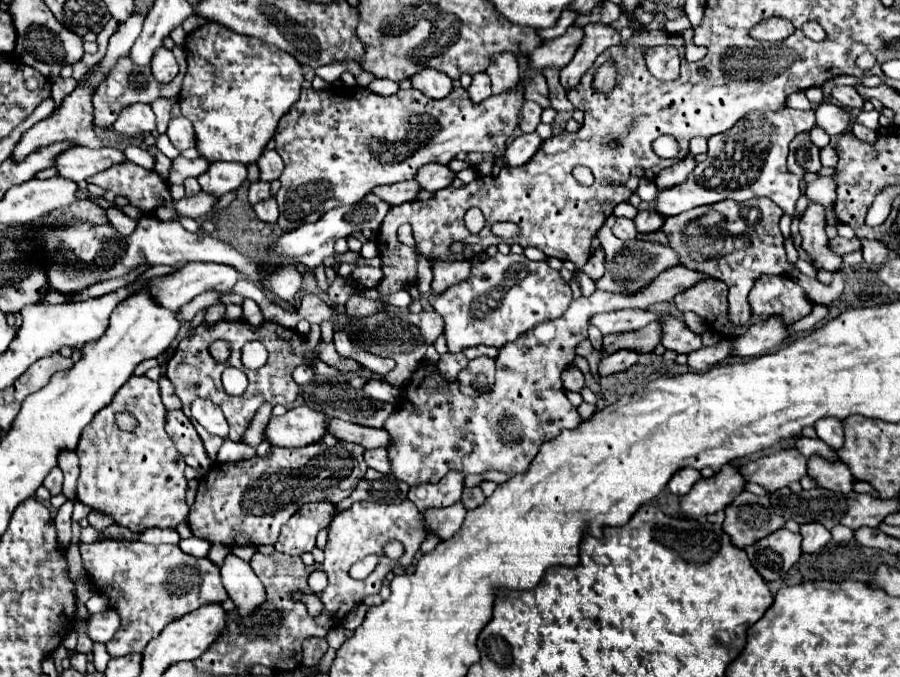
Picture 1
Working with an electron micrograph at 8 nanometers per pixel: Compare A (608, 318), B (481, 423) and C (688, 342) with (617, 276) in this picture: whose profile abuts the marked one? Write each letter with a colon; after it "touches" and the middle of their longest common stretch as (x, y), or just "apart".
A: apart
B: touches (642, 288)
C: apart

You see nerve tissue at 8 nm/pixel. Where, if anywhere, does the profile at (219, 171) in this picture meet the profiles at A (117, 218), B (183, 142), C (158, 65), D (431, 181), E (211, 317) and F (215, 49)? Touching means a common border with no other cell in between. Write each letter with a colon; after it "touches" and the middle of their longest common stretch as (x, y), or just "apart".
A: apart
B: apart
C: apart
D: apart
E: apart
F: touches (229, 161)

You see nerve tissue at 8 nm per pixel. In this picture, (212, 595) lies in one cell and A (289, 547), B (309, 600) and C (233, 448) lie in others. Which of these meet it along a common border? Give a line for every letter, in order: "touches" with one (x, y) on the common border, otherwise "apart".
A: apart
B: apart
C: apart

